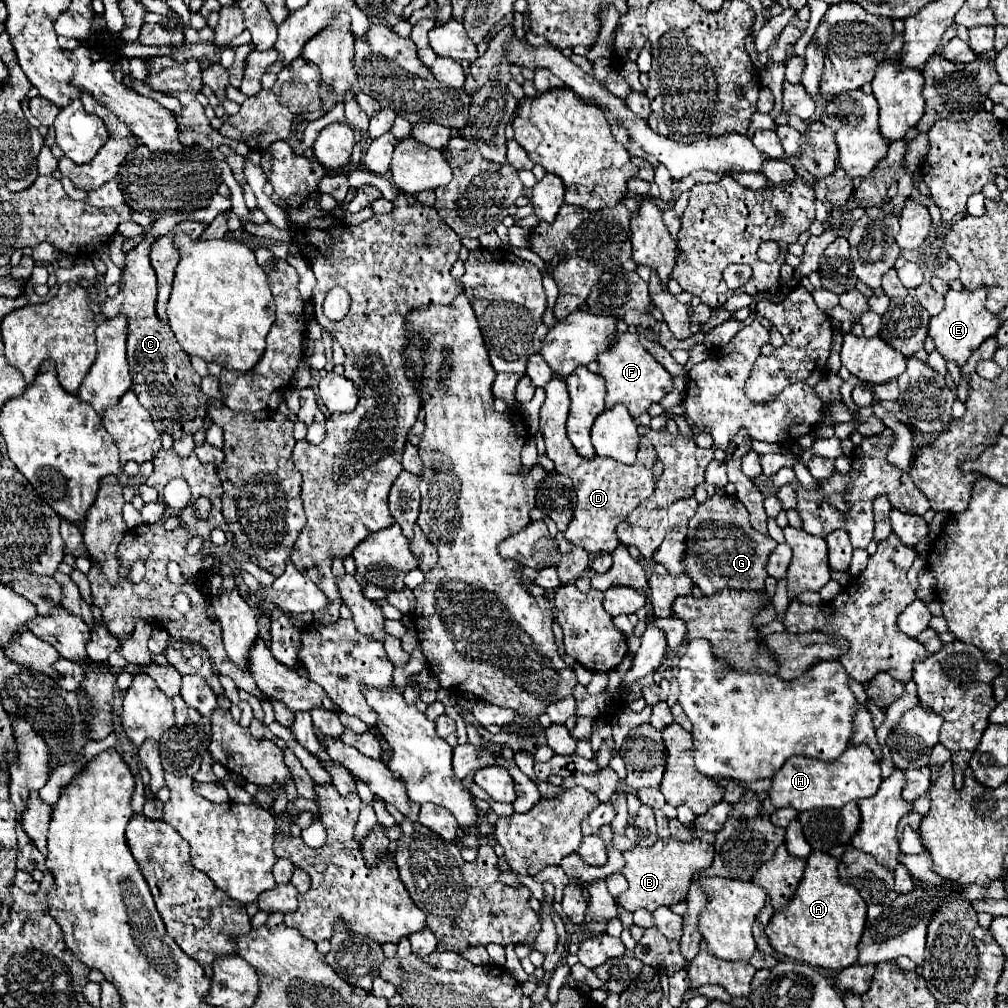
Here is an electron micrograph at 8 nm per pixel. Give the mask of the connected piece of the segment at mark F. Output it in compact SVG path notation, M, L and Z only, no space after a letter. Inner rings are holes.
M629 331L617 335L615 343L609 345L609 349L597 357L597 363L599 363L599 375L607 383L605 405L613 407L621 403L627 407L633 419L637 419L641 413L647 413L651 403L659 403L675 387L673 377L667 373L667 369L661 363L657 363L653 355L643 349L639 337Z

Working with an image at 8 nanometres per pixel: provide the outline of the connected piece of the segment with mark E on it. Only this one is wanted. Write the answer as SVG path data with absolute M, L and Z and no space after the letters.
M975 289L973 293L953 291L945 293L945 307L939 315L931 317L927 327L927 337L935 341L935 349L943 355L945 361L953 361L959 367L967 363L971 353L989 337L993 337L999 329L999 315L993 315L985 309L985 289Z

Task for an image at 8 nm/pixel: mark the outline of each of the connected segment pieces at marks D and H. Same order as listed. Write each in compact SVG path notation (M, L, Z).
M553 377L545 385L547 399L541 407L541 435L545 439L547 457L555 463L555 471L567 475L577 491L577 505L575 515L569 527L565 529L565 541L573 547L587 551L589 555L597 553L611 553L617 545L617 525L635 509L643 499L647 499L655 491L655 477L653 477L653 463L657 461L657 451L649 443L647 437L641 437L639 455L635 465L621 465L607 457L595 457L593 461L585 461L569 443L565 433L567 413L569 413L569 391L561 377Z
M867 745L849 747L837 761L827 763L811 757L789 757L785 765L773 775L769 799L775 809L793 807L797 811L809 811L815 807L843 807L849 801L873 797L881 785L879 759Z

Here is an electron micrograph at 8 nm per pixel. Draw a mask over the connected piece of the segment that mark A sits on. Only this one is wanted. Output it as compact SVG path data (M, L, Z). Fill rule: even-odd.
M813 851L809 855L807 869L791 901L783 909L775 911L769 925L765 927L769 945L777 953L799 963L833 971L851 967L857 961L857 941L861 939L865 927L867 903L851 883L845 885L839 881L837 867L839 861L827 853Z

